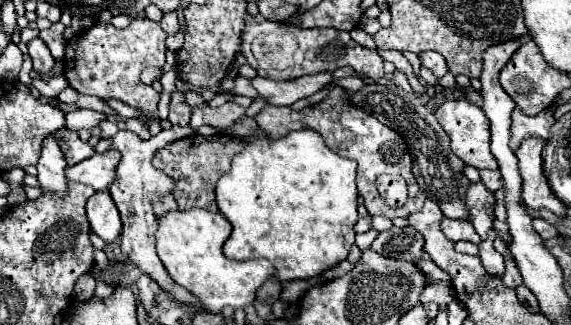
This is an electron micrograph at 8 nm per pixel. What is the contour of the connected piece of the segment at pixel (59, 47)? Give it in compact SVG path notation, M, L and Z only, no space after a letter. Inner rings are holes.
M56 22L56 24L52 24L52 28L40 32L40 38L46 42L46 46L50 48L52 56L56 60L64 60L64 52L66 52L66 40L64 40L62 32L64 32L62 22Z

